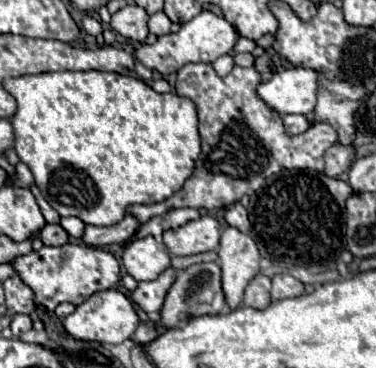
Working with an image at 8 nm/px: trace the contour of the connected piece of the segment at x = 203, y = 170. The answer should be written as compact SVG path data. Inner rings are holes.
M188 63L180 67L176 79L176 93L190 99L198 109L198 129L202 139L202 153L196 159L194 173L182 189L156 205L132 205L128 215L134 215L140 225L156 215L164 215L176 207L230 207L240 197L252 195L262 187L264 179L282 169L314 169L324 171L324 151L336 143L336 131L326 123L316 123L306 133L290 137L284 131L282 117L274 113L254 93L260 75L254 67L234 67L224 79L216 75L208 63Z

